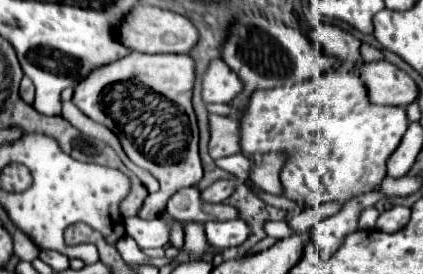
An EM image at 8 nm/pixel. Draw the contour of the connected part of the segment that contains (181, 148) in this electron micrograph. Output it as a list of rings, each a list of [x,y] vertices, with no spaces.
[[[130,52],[128,56],[124,56],[120,60],[114,60],[110,64],[104,64],[100,68],[92,70],[74,88],[72,102],[88,118],[96,120],[98,124],[108,126],[114,134],[118,134],[128,158],[158,178],[160,190],[156,194],[150,194],[148,204],[142,206],[142,212],[138,214],[142,218],[158,216],[166,208],[168,198],[176,190],[186,188],[186,186],[194,186],[202,178],[202,162],[198,156],[198,128],[196,128],[196,116],[192,110],[192,102],[190,102],[192,84],[194,84],[194,60],[188,54]]]

